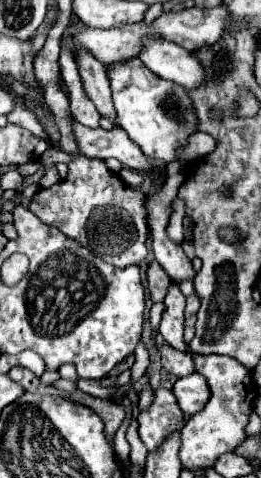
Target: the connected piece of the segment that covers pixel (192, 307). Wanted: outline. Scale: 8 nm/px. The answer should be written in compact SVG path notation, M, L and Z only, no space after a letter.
M189 296L187 298L187 306L185 306L185 342L189 344L193 334L195 334L195 314L199 310L199 302L197 302L197 296Z

